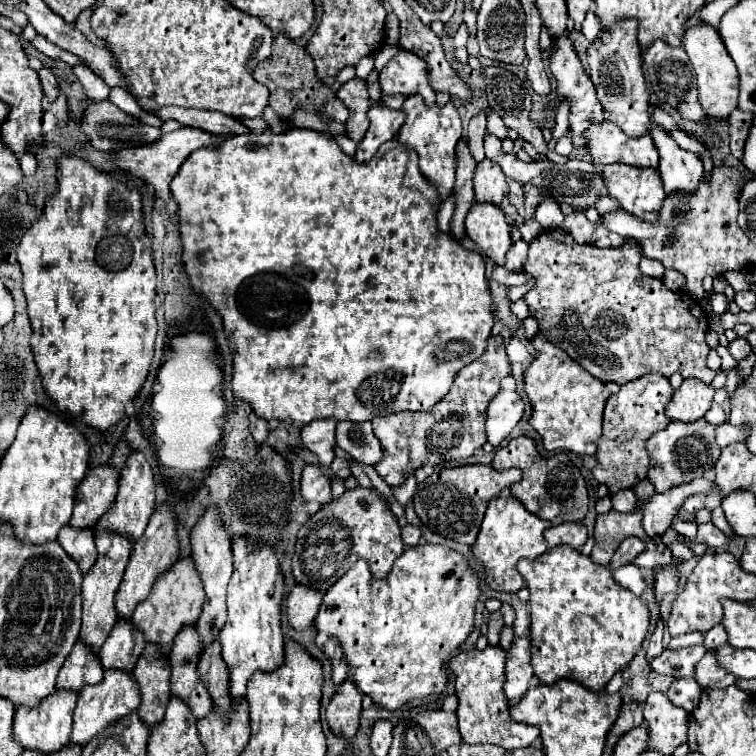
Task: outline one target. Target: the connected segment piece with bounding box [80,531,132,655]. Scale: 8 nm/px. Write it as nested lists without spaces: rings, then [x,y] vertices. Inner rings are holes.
[[[100,531],[100,533],[96,533],[96,549],[98,549],[98,559],[96,559],[94,567],[88,571],[88,575],[84,575],[84,581],[82,581],[82,629],[80,629],[80,643],[88,645],[88,649],[94,655],[106,641],[112,627],[116,625],[114,595],[120,587],[124,569],[128,565],[132,543],[122,535],[114,537],[114,533]]]

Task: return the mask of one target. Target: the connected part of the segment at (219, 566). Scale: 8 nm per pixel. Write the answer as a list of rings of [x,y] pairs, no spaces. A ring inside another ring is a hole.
[[[210,509],[200,523],[192,529],[192,561],[196,565],[196,571],[202,579],[204,585],[204,593],[206,593],[206,601],[204,601],[204,609],[202,615],[196,623],[196,631],[200,637],[200,647],[206,649],[206,645],[210,645],[212,641],[218,639],[218,633],[222,631],[222,625],[226,623],[226,585],[230,581],[232,575],[232,549],[230,549],[230,541],[226,531],[222,529],[222,521],[218,511]]]

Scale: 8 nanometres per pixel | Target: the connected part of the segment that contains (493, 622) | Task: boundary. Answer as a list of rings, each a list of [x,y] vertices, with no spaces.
[[[494,611],[490,613],[490,619],[488,619],[488,645],[498,645],[498,639],[500,639],[500,631],[502,631],[504,623],[502,623],[502,613],[500,611]]]

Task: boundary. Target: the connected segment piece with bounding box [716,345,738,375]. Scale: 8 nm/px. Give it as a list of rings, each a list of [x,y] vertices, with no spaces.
[[[718,345],[716,351],[718,351],[718,355],[722,357],[722,367],[720,367],[720,371],[722,371],[724,375],[728,375],[728,373],[738,365],[738,361],[736,361],[736,359],[730,355],[730,351],[728,351],[726,347],[722,347],[722,345]]]

